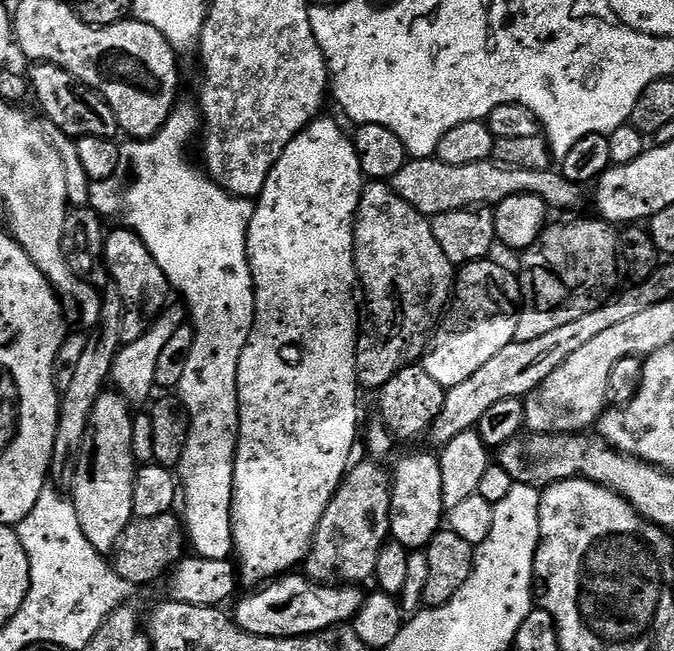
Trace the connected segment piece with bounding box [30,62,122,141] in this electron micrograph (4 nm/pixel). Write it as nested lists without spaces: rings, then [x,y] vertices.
[[[36,62],[31,65],[30,73],[31,91],[40,95],[40,104],[44,112],[65,132],[73,138],[93,136],[115,141],[121,135],[122,129],[116,112],[104,101],[99,92],[86,86],[70,70],[62,70],[62,66],[54,66],[47,62]]]

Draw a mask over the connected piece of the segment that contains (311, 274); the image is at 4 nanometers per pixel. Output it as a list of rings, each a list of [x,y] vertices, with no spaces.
[[[317,118],[312,121],[308,127],[302,129],[297,136],[290,142],[290,146],[286,146],[286,150],[278,158],[278,162],[274,166],[274,170],[270,170],[270,174],[266,178],[266,186],[254,204],[254,211],[252,213],[252,222],[248,227],[248,255],[252,261],[252,277],[255,280],[260,280],[260,291],[257,293],[256,306],[256,325],[252,327],[250,338],[246,342],[246,346],[242,350],[242,358],[238,362],[238,402],[240,403],[240,434],[236,438],[236,466],[234,468],[234,494],[232,495],[232,538],[234,541],[234,556],[238,561],[238,572],[248,586],[260,586],[270,580],[275,580],[276,577],[282,576],[293,571],[295,566],[303,565],[304,559],[308,557],[308,551],[312,545],[316,531],[319,528],[319,523],[322,522],[322,516],[326,514],[326,508],[330,506],[330,502],[334,498],[334,494],[338,490],[338,486],[344,481],[344,475],[348,473],[350,465],[353,463],[352,451],[356,448],[356,427],[360,424],[360,395],[362,389],[360,381],[356,378],[356,344],[360,340],[362,331],[362,304],[358,299],[358,265],[356,262],[356,211],[360,205],[360,194],[364,190],[366,177],[360,159],[356,153],[356,145],[353,137],[348,136],[340,129],[340,124],[336,120],[324,120],[325,118]]]

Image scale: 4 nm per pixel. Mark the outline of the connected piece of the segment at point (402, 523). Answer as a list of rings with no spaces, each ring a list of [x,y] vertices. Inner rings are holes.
[[[410,454],[393,469],[392,530],[391,535],[404,538],[408,548],[418,550],[427,547],[443,523],[445,506],[442,494],[442,472],[439,457],[430,454]]]

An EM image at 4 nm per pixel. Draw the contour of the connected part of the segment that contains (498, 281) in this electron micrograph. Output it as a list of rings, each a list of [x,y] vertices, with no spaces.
[[[494,258],[463,265],[456,277],[450,303],[424,350],[422,366],[426,374],[446,390],[458,386],[458,382],[466,382],[470,374],[475,374],[485,362],[494,358],[494,354],[498,354],[498,350],[516,339],[521,296],[522,284],[516,281],[515,274]]]

